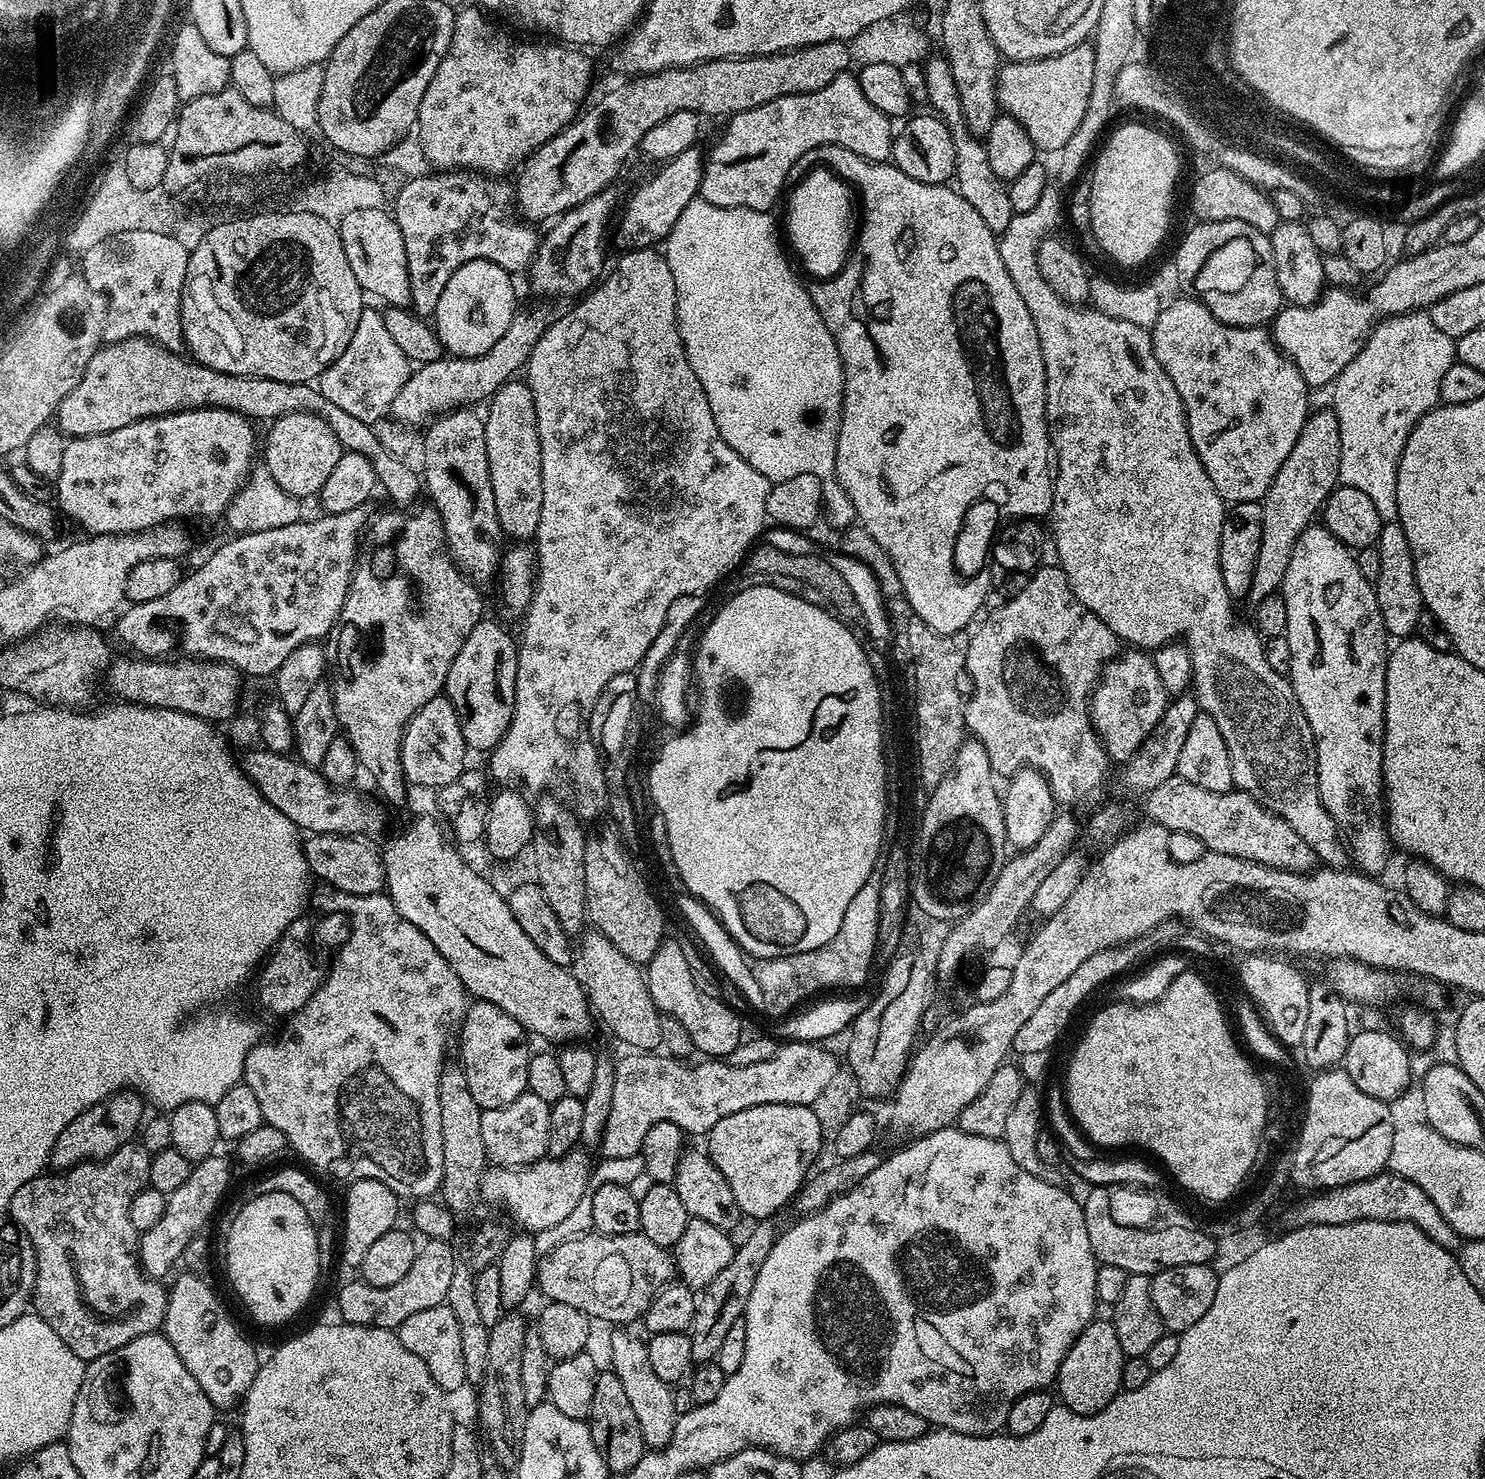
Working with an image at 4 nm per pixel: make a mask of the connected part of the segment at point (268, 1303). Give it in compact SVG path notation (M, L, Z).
M267 1192L261 1196L252 1196L240 1208L236 1217L231 1217L231 1228L226 1232L228 1245L224 1248L224 1260L228 1263L228 1280L234 1291L240 1295L248 1312L260 1324L284 1324L292 1320L308 1304L312 1291L316 1288L316 1279L322 1275L320 1266L320 1247L314 1226L290 1198L290 1194Z

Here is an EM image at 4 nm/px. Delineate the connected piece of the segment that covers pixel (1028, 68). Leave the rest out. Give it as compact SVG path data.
M1088 42L1041 60L1005 63L996 75L996 103L1024 127L1037 150L1059 153L1086 113L1094 81L1094 64L1095 50Z

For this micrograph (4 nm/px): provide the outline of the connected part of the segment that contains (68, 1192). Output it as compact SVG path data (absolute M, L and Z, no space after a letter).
M129 1142L118 1150L114 1150L114 1154L110 1154L105 1160L89 1160L86 1164L79 1164L77 1168L69 1168L59 1174L52 1174L56 1176L41 1174L34 1177L30 1182L26 1182L26 1186L18 1186L18 1190L14 1190L14 1198L8 1207L12 1223L32 1243L32 1249L36 1255L36 1285L32 1291L31 1299L34 1312L41 1316L46 1325L50 1326L50 1329L54 1330L54 1333L58 1334L62 1341L66 1342L66 1346L85 1362L102 1358L102 1354L110 1354L114 1350L118 1350L118 1346L126 1346L126 1342L134 1342L134 1338L142 1338L151 1332L160 1332L164 1327L164 1315L168 1305L168 1288L165 1285L160 1285L163 1283L159 1279L147 1276L141 1268L138 1259L138 1233L134 1222L130 1222L130 1202L134 1202L134 1198L141 1190L148 1187L151 1161L152 1153L147 1152L143 1144Z

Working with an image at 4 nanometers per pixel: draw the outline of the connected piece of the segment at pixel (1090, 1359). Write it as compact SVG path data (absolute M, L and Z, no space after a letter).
M1111 1319L1093 1320L1086 1326L1086 1330L1082 1330L1082 1334L1078 1334L1078 1338L1074 1342L1074 1346L1070 1346L1066 1358L1062 1358L1062 1366L1054 1381L1059 1403L1063 1407L1069 1408L1074 1414L1082 1414L1084 1417L1098 1414L1098 1410L1105 1408L1122 1391L1125 1359Z

